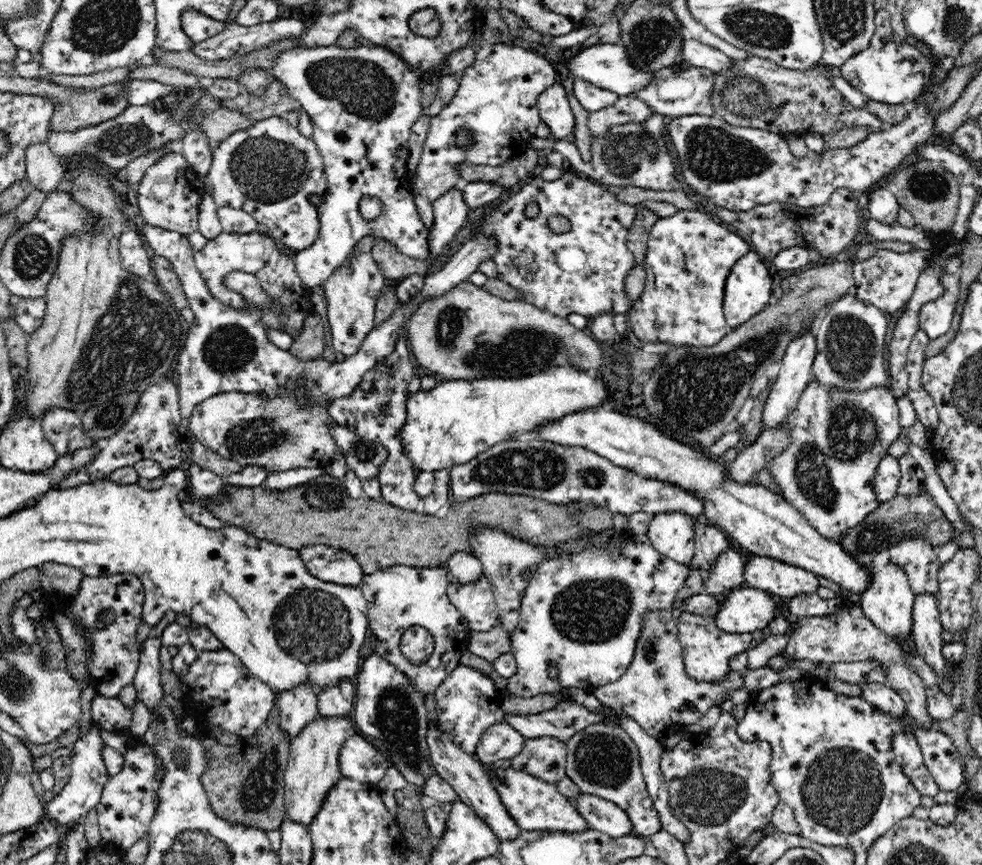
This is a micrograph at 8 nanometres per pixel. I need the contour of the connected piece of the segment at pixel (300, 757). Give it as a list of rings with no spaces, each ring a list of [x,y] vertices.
[[[318,714],[291,740],[285,773],[286,818],[310,826],[314,816],[322,810],[328,792],[342,781],[339,750],[352,735],[356,735],[356,730],[350,715],[324,717]]]

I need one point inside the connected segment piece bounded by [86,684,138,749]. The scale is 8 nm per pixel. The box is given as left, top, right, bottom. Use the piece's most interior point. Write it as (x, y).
(110, 714)

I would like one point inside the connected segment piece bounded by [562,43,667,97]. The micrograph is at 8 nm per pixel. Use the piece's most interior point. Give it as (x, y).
(604, 65)

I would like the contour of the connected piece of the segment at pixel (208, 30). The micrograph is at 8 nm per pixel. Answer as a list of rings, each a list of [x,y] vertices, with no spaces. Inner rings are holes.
[[[196,9],[185,10],[180,17],[182,30],[194,43],[220,34],[226,28],[226,21],[219,21],[198,12]]]

